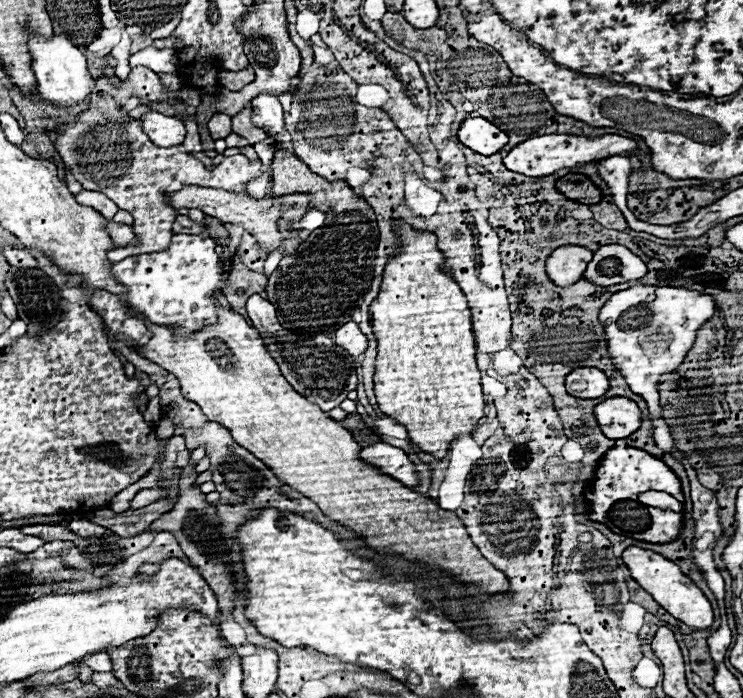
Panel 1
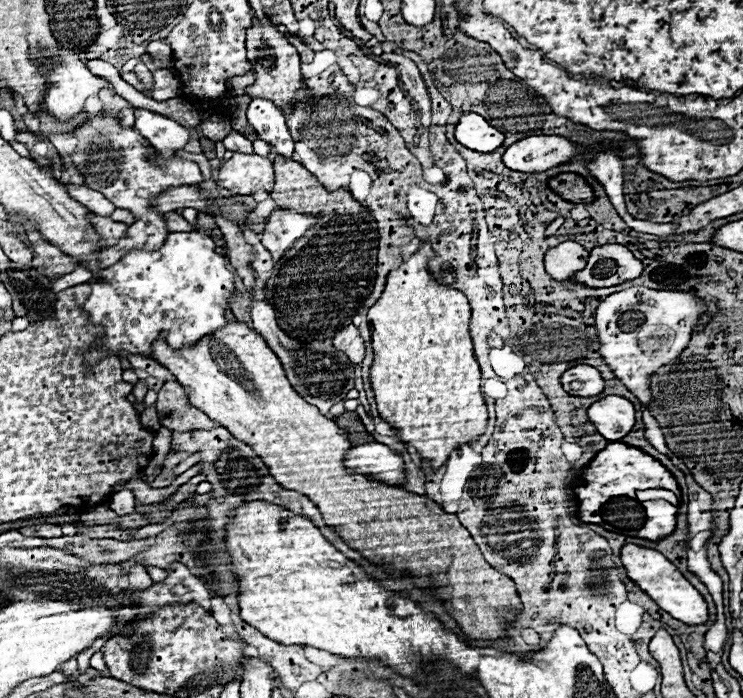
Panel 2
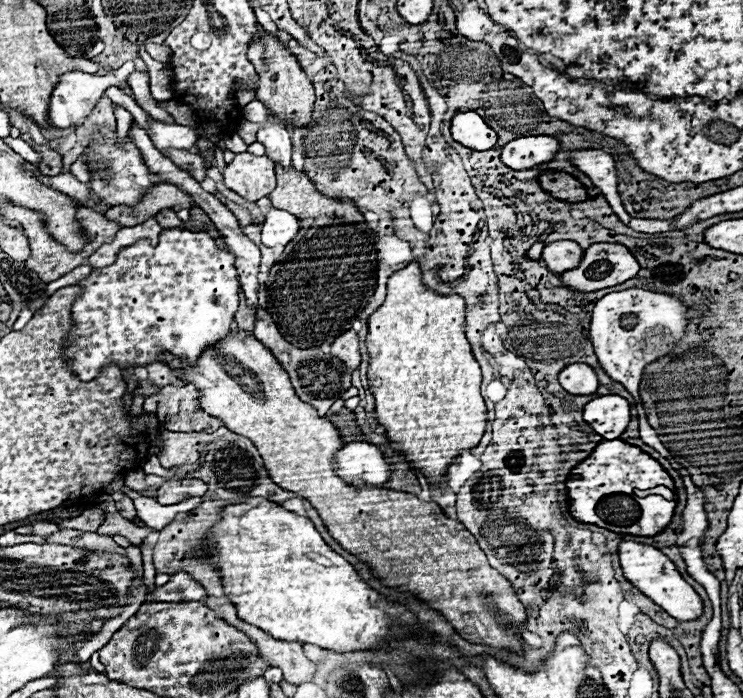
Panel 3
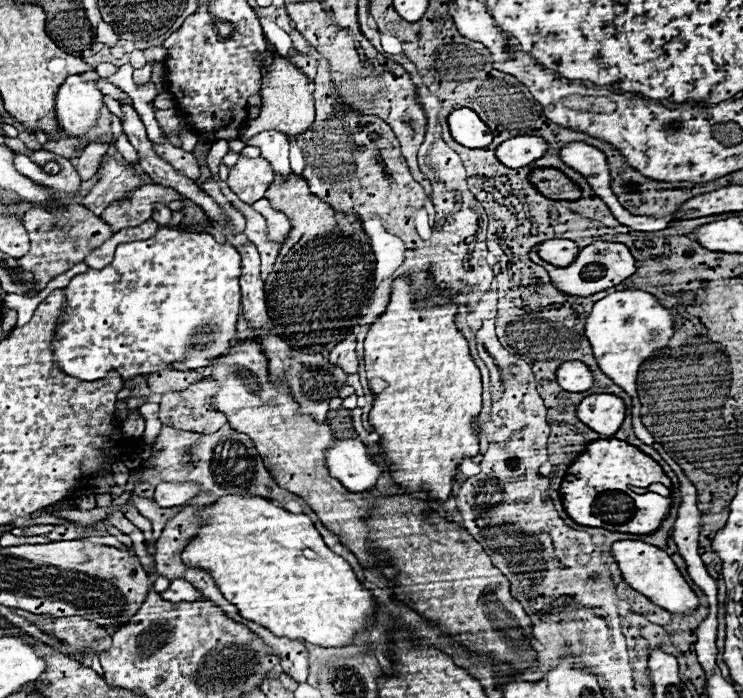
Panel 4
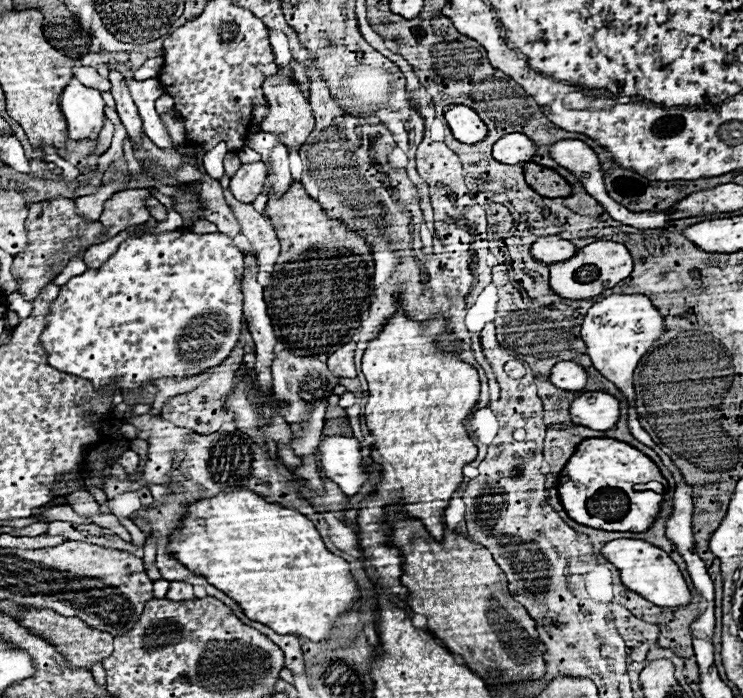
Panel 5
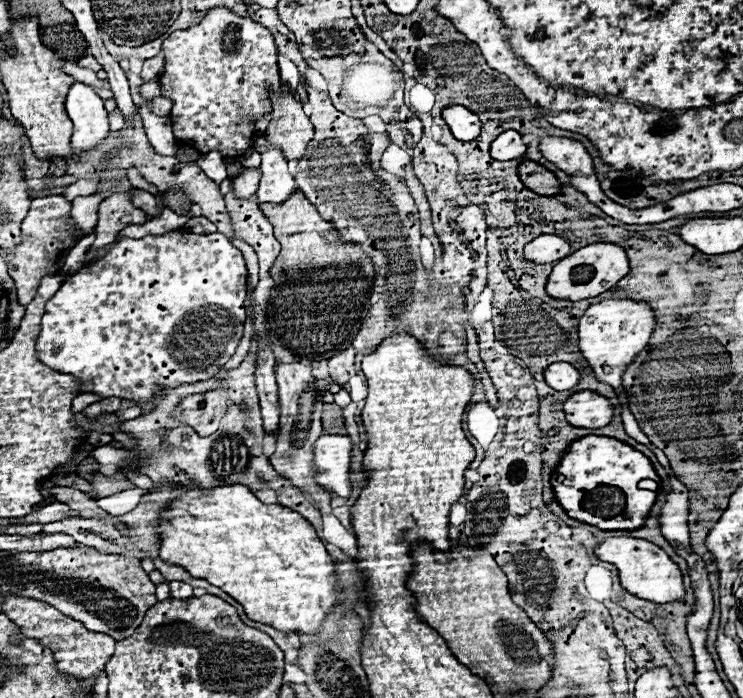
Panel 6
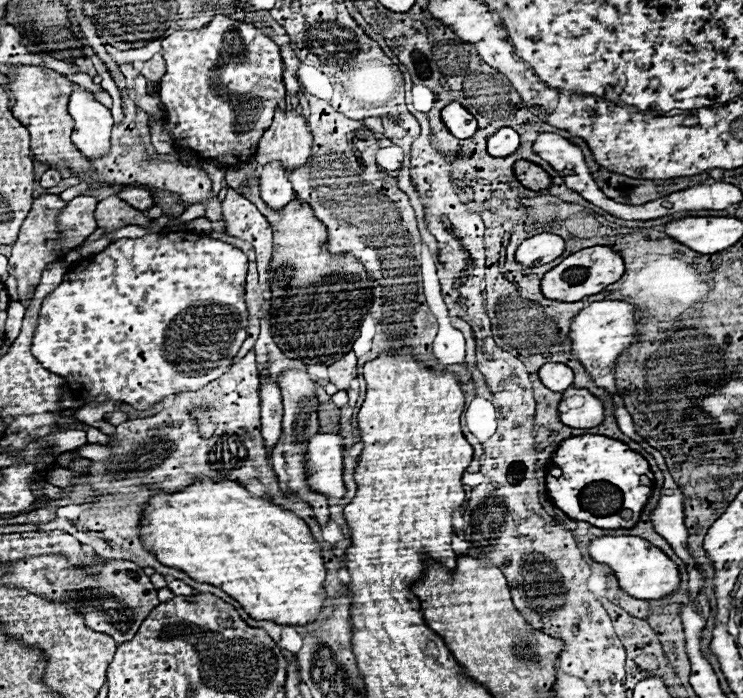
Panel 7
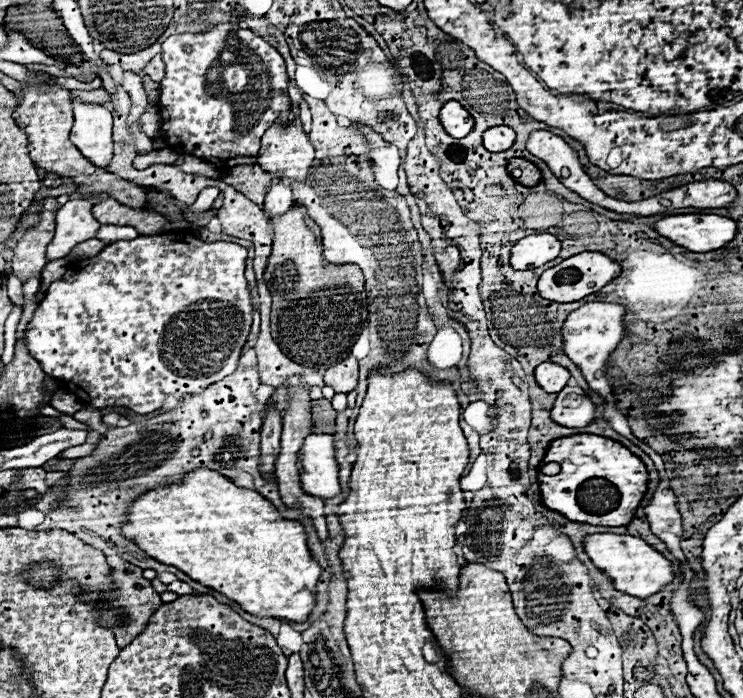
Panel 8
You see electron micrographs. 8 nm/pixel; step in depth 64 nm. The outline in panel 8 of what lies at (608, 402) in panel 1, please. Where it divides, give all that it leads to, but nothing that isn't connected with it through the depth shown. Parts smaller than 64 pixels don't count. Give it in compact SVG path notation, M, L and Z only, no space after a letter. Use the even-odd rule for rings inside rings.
M566 386L558 392L556 404L552 408L552 420L566 428L582 428L592 424L596 418L596 404L578 386Z

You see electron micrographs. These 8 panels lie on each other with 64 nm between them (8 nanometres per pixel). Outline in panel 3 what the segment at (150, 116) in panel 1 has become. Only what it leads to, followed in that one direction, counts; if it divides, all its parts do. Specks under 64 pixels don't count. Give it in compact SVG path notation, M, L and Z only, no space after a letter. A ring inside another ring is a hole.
M110 86L106 90L106 96L110 100L114 100L116 104L122 104L136 120L138 128L146 130L146 134L150 136L150 140L154 142L154 146L158 150L168 150L168 148L178 148L178 150L188 150L194 146L194 142L198 140L198 134L194 128L190 126L180 126L180 124L168 124L168 122L160 122L160 120L152 120L130 96L122 94L120 88Z

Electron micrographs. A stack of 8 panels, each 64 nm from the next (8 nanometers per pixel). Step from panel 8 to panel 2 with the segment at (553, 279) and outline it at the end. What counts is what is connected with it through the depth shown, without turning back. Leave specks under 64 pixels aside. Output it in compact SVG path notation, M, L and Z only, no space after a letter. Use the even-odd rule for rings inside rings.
M604 244L600 248L590 250L590 260L574 282L582 282L590 288L600 286L618 286L626 280L634 280L642 276L644 266L634 254L622 244Z

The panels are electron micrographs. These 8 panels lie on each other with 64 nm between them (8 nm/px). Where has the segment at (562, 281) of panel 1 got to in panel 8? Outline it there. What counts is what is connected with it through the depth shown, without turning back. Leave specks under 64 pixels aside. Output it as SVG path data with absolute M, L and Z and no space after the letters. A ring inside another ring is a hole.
M548 232L530 234L514 244L510 264L516 270L538 268L538 266L554 260L560 254L560 250L562 250L560 240L554 234L548 234Z

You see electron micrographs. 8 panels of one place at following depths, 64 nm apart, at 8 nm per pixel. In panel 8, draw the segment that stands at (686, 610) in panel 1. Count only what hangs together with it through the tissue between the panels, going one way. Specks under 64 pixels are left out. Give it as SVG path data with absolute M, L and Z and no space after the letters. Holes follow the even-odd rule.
M588 534L584 540L586 554L590 560L606 572L608 578L614 580L616 590L636 596L636 598L648 598L658 592L662 592L668 584L674 582L674 570L672 562L666 560L658 550L654 550L650 544L646 544L638 536L628 534Z

